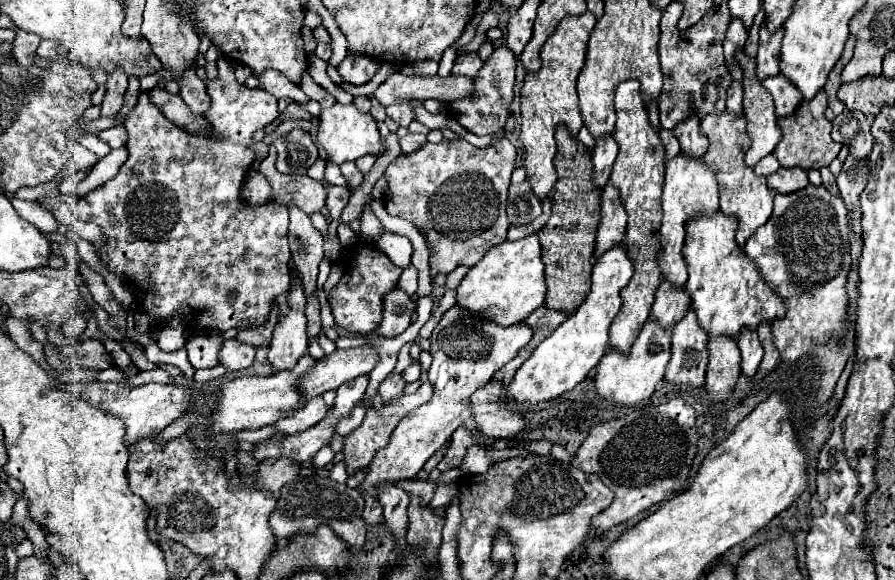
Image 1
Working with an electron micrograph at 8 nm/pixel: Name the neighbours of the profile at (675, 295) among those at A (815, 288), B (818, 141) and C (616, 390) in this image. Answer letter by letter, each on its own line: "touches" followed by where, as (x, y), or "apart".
A: apart
B: apart
C: touches (659, 325)

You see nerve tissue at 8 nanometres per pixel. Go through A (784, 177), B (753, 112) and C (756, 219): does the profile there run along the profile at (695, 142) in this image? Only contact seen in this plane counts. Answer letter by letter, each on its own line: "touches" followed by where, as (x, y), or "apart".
A: apart
B: apart
C: touches (703, 136)

